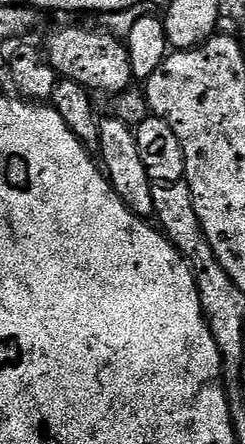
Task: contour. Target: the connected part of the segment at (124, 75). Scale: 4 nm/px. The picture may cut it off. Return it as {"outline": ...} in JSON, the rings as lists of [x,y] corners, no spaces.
{"outline":[[[62,27],[51,33],[44,46],[44,54],[61,78],[76,81],[76,85],[84,85],[91,93],[103,91],[106,95],[117,97],[131,90],[135,82],[125,42],[106,31],[93,31],[90,27]]]}

